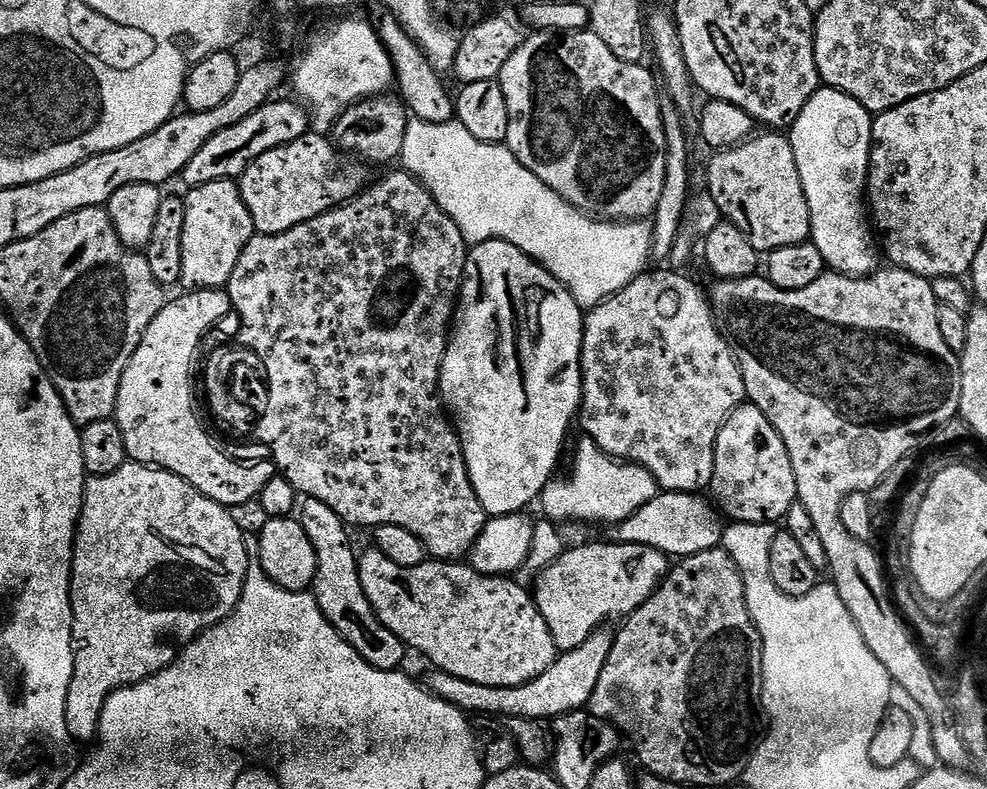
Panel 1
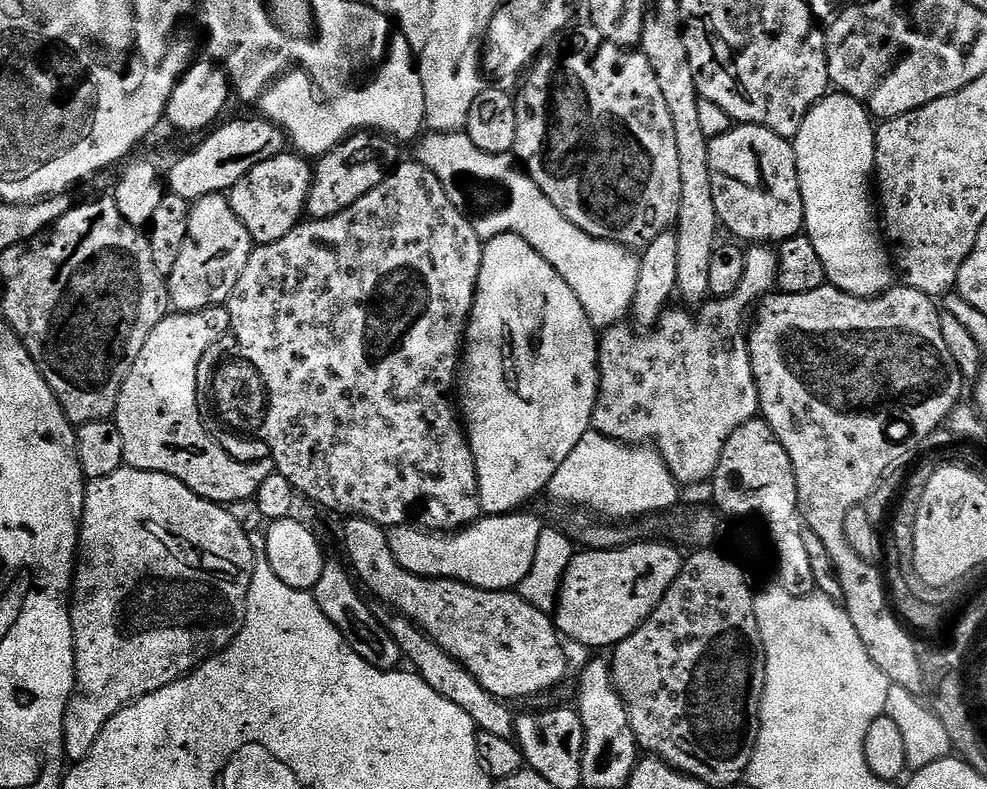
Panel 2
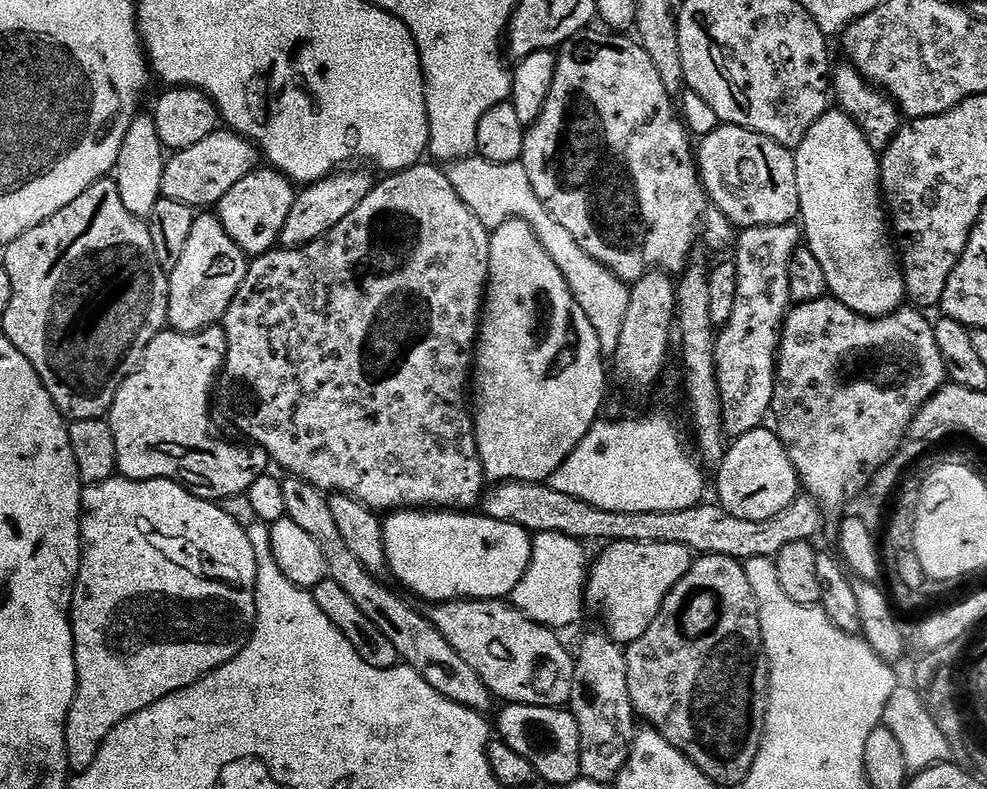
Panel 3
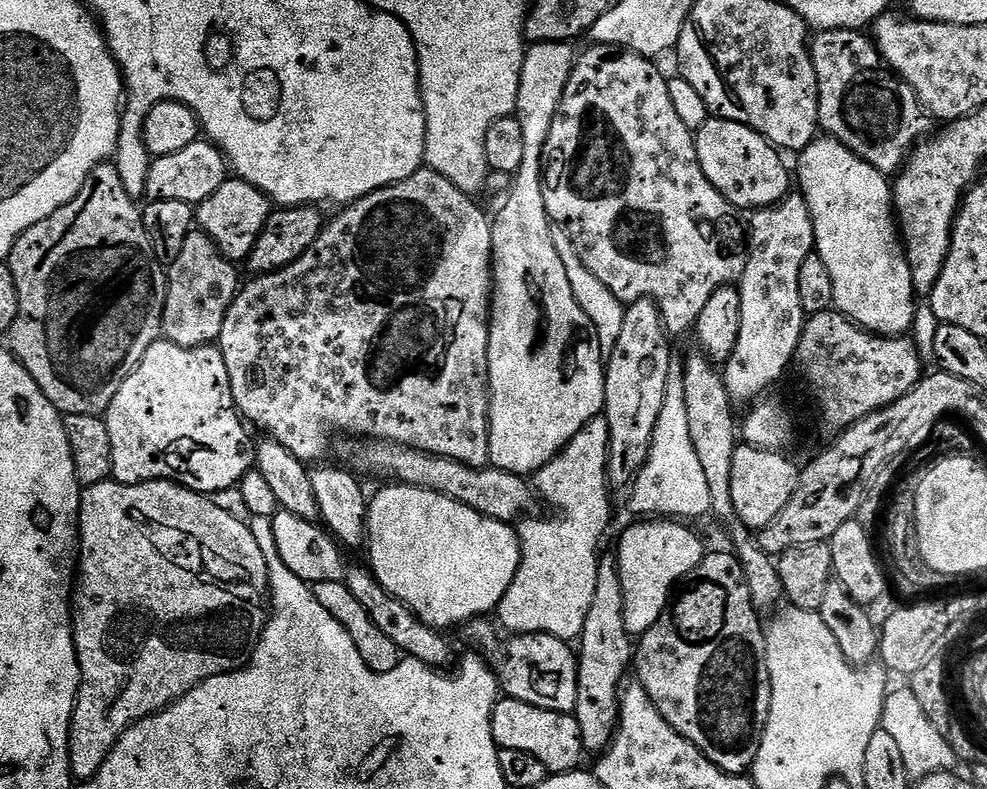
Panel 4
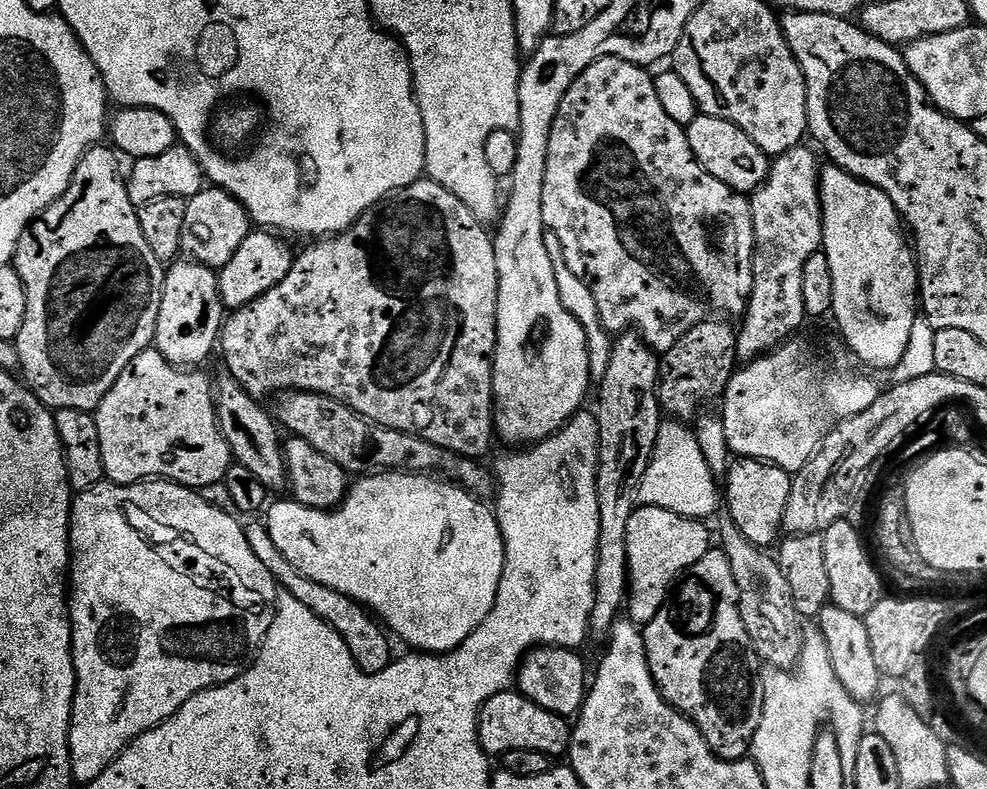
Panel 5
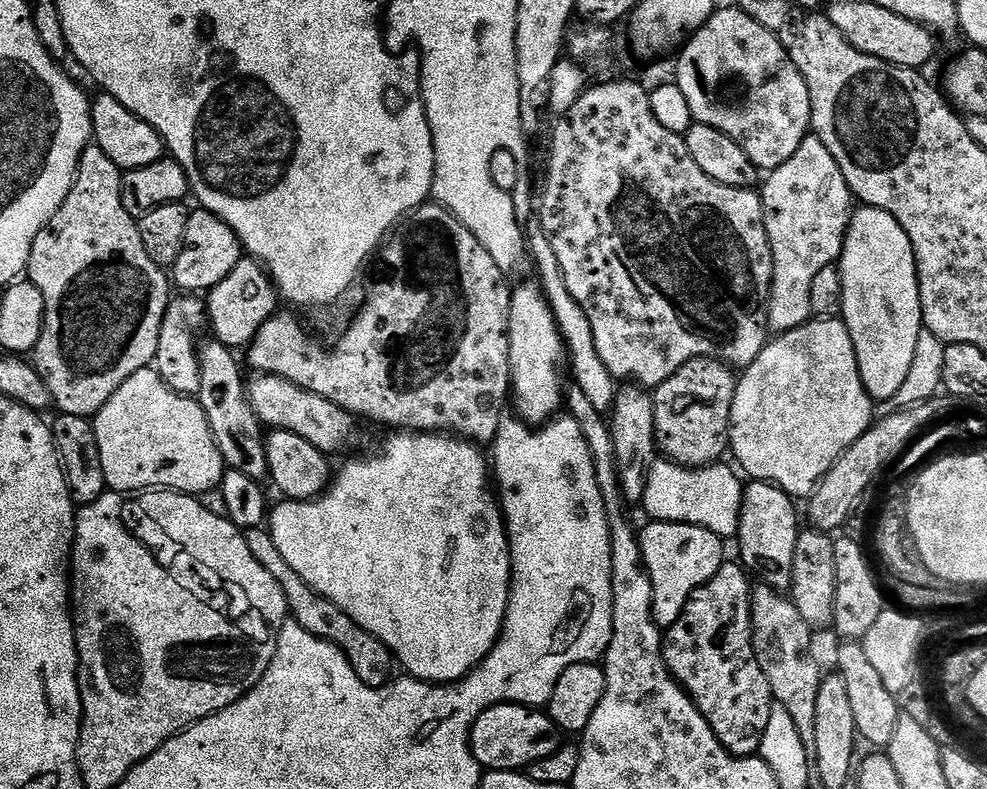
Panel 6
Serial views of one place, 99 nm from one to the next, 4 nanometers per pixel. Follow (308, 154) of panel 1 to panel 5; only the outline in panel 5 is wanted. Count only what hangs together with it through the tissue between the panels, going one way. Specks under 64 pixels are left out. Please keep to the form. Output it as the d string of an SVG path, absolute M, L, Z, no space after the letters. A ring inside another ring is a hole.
M215 186L205 187L204 191L191 197L186 206L186 226L182 230L183 255L213 270L225 268L253 228L247 210L229 192Z

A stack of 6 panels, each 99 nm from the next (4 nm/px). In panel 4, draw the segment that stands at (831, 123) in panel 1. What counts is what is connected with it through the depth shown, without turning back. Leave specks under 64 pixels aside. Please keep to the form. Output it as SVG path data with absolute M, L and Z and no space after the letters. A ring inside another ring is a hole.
M824 134L805 146L803 152L799 153L798 160L800 165L794 168L794 172L800 175L799 195L803 196L808 204L808 209L812 215L814 222L814 234L816 235L815 251L820 253L822 262L826 262L826 270L830 270L830 282L834 282L834 298L836 299L835 307L843 312L845 316L854 324L859 324L866 331L878 336L895 336L903 337L904 332L916 320L916 303L918 297L912 279L910 278L910 266L908 260L904 256L901 237L898 235L898 221L894 215L894 201L892 198L893 185L890 183L889 177L885 173L874 170L874 166L870 166L868 162L863 160L858 154L854 154L850 149L842 146L837 140L833 140L831 136Z

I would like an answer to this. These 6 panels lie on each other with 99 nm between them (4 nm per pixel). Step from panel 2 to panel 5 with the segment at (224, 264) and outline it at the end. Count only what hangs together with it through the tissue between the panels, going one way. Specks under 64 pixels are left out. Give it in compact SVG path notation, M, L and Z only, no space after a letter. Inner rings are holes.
M191 258L181 259L167 269L164 278L162 310L158 310L154 341L155 351L162 353L181 370L199 369L200 363L212 351L217 351L225 319L226 309L224 299L220 296L219 275Z

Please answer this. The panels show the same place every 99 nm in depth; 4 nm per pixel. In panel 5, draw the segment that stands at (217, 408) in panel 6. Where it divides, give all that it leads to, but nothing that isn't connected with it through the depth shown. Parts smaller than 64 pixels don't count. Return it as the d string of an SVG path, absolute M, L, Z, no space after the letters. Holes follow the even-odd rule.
M227 374L221 376L220 381L215 381L214 396L218 401L220 432L232 447L235 463L250 470L250 474L254 474L254 478L258 478L258 482L265 484L273 493L287 489L290 484L288 465L284 458L282 439L280 440L281 429L273 413L271 416L260 405L263 403L257 397L251 396L234 377Z

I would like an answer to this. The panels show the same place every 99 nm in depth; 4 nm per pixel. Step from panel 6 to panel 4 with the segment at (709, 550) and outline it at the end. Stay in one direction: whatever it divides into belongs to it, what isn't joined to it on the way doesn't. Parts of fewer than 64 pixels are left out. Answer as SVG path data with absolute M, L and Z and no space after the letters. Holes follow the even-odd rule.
M672 518L648 520L645 524L632 524L620 536L620 553L614 556L624 591L624 621L629 636L643 636L664 613L674 589L689 576L706 555L706 547L687 528L687 523Z

